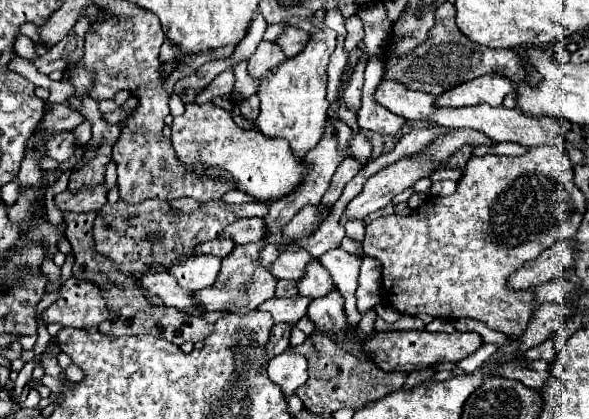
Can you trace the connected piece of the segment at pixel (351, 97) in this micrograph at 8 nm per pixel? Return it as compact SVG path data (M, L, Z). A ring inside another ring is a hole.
M360 61L354 75L352 75L352 79L350 79L350 85L344 89L344 103L354 113L358 113L358 107L360 107L362 85L364 85L364 67L366 67L366 61Z

